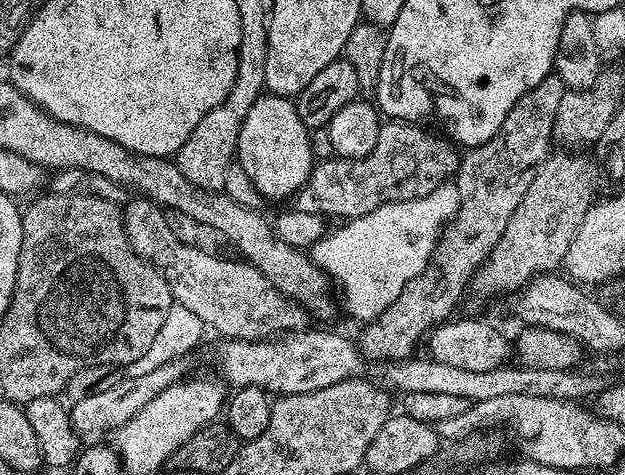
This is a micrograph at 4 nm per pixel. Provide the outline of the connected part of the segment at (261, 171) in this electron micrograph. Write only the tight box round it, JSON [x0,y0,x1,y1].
[236,94,315,199]

